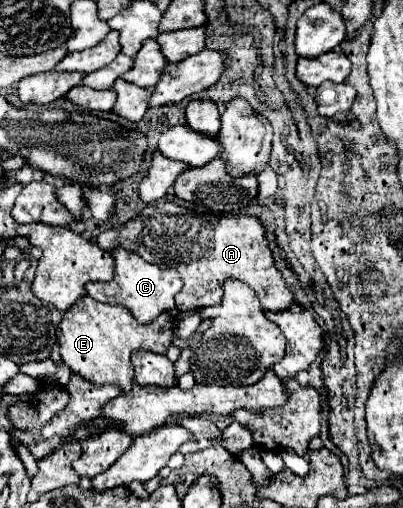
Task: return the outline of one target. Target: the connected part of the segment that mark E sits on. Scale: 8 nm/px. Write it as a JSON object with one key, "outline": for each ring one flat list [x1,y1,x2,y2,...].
{"outline":[[86,295,78,301,78,305,62,315,56,335,62,361,74,373,92,385,116,385,124,393,130,393,134,383,134,365,130,361,132,353,166,353,172,345,172,325,174,321,170,313,162,313,156,321,152,321,152,325,140,325,122,305,106,305]]}

